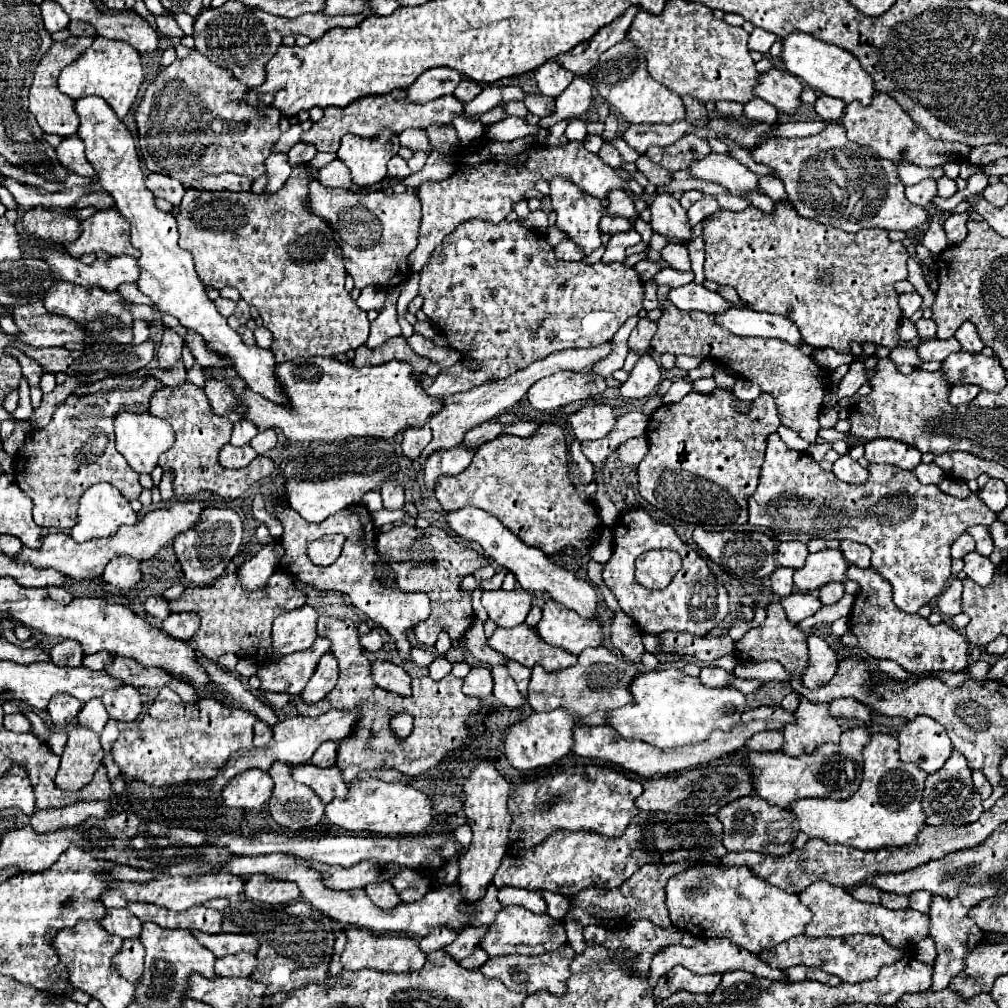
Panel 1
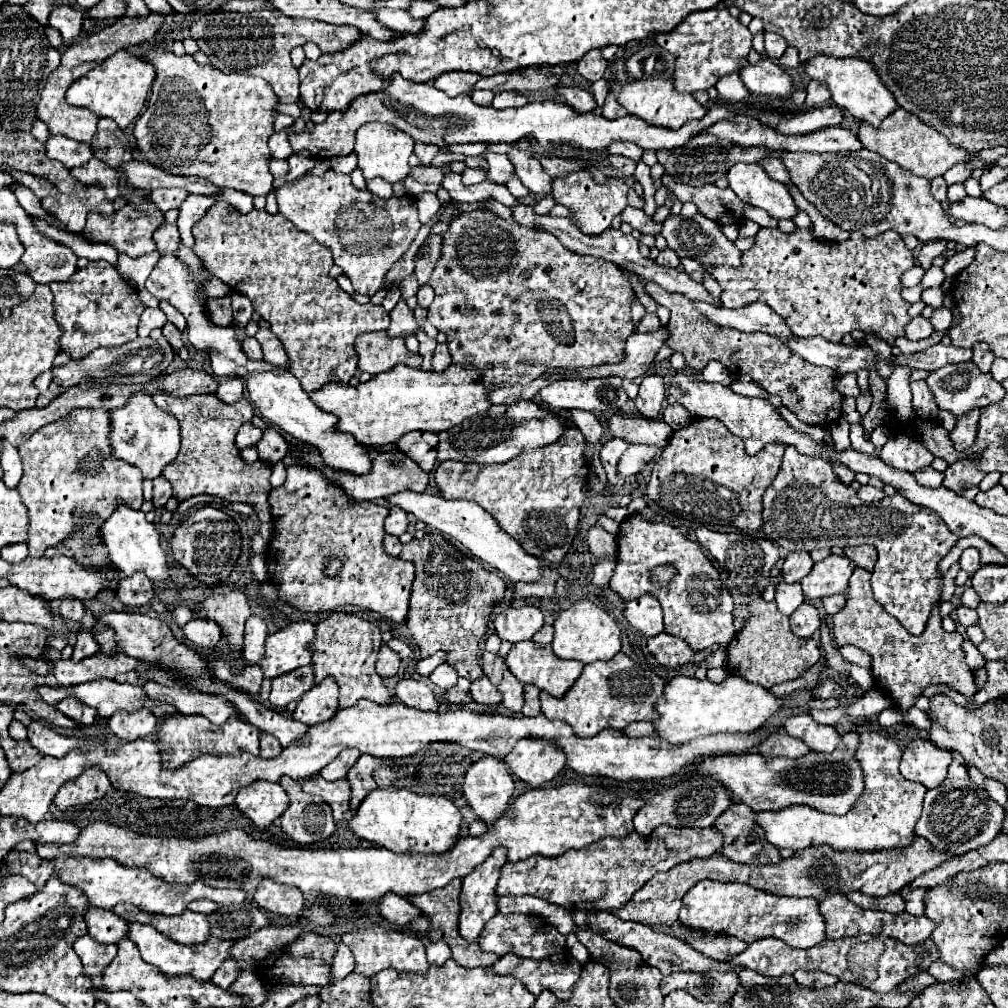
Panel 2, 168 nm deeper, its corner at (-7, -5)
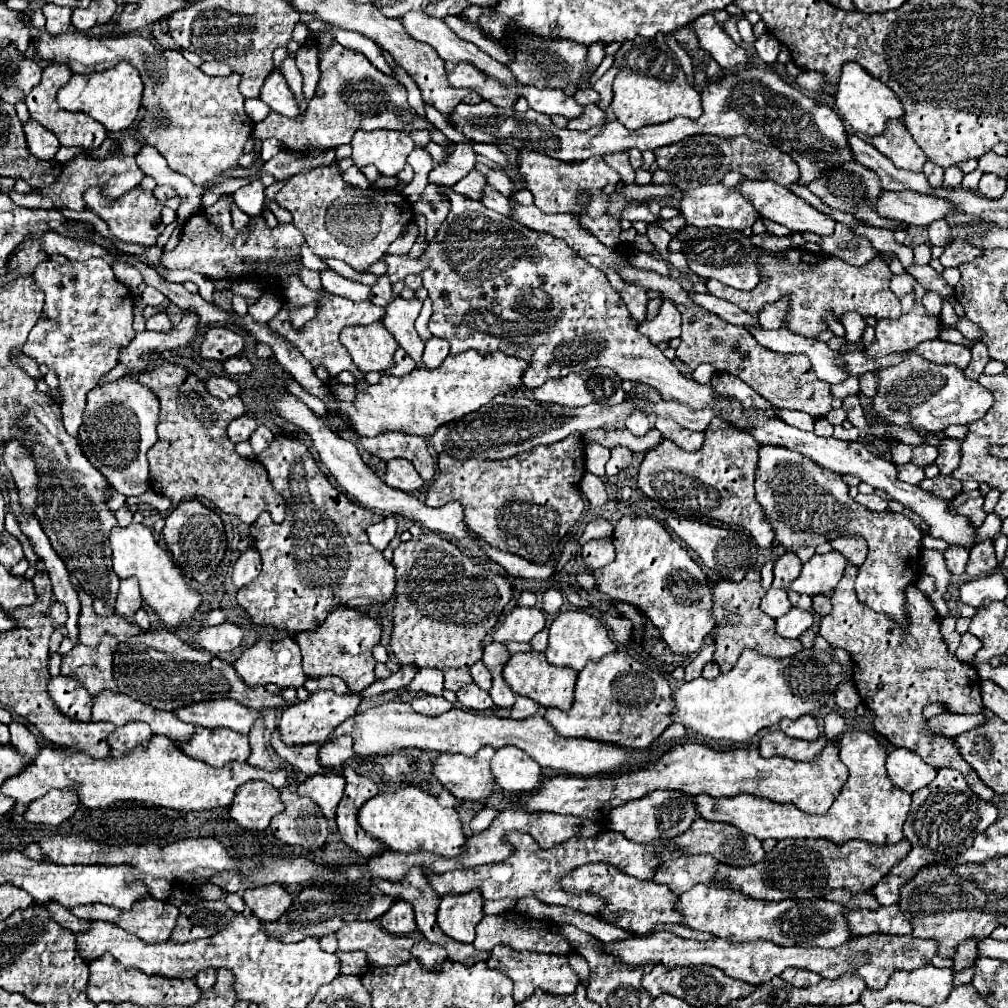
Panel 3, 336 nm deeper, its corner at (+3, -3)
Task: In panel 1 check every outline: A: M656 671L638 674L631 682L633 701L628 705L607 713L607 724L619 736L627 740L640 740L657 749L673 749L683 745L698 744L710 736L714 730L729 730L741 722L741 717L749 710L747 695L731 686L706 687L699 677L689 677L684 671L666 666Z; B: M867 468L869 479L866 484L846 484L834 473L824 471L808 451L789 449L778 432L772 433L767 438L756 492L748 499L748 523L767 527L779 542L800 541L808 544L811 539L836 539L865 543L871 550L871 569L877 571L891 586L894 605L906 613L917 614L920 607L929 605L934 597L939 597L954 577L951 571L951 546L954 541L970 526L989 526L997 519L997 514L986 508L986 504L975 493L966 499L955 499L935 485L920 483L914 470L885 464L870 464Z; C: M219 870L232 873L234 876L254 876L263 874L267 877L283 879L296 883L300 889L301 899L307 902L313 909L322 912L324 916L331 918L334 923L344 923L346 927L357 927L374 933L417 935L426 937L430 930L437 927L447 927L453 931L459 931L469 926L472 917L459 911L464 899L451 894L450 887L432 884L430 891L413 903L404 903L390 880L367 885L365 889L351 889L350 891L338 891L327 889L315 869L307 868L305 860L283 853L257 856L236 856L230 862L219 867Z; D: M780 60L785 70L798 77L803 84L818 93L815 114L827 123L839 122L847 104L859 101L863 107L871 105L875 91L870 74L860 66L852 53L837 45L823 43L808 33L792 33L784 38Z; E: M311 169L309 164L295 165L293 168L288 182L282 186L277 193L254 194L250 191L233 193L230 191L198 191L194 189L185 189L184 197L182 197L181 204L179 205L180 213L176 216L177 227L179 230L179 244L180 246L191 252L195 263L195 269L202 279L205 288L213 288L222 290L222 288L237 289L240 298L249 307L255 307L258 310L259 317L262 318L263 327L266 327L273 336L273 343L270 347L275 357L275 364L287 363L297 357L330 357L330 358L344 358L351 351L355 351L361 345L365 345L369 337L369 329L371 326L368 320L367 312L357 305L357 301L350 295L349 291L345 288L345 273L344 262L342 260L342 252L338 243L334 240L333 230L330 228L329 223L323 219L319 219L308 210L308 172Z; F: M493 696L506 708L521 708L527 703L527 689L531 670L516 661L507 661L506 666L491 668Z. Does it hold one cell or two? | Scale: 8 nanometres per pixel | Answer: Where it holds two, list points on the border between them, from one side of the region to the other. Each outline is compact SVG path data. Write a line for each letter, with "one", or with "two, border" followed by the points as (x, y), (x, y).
A: one
B: one
C: two, border (365, 889), (367, 896), (377, 906), (382, 908), (388, 909), (402, 903)
D: two, border (818, 95), (821, 93), (828, 94), (841, 99), (846, 104)
E: one
F: two, border (504, 666), (507, 668), (508, 674), (519, 692), (526, 698)

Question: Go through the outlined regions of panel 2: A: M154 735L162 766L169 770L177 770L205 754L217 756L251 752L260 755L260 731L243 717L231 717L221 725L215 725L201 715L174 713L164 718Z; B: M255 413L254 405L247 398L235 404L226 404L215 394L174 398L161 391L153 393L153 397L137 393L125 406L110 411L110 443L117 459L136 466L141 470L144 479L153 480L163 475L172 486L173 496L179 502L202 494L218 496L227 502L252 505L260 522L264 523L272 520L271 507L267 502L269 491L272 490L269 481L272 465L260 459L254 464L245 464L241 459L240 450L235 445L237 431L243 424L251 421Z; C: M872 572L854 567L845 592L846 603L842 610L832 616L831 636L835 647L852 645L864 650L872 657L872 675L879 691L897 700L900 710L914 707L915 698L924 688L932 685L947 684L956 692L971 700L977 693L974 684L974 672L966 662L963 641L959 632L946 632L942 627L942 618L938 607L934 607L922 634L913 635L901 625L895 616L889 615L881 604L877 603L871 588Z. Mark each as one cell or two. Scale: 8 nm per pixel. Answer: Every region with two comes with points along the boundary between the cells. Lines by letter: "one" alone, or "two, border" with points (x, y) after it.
A: one
B: two, border (152, 397), (151, 399), (170, 413), (179, 425), (178, 452), (162, 470), (162, 474)
C: one

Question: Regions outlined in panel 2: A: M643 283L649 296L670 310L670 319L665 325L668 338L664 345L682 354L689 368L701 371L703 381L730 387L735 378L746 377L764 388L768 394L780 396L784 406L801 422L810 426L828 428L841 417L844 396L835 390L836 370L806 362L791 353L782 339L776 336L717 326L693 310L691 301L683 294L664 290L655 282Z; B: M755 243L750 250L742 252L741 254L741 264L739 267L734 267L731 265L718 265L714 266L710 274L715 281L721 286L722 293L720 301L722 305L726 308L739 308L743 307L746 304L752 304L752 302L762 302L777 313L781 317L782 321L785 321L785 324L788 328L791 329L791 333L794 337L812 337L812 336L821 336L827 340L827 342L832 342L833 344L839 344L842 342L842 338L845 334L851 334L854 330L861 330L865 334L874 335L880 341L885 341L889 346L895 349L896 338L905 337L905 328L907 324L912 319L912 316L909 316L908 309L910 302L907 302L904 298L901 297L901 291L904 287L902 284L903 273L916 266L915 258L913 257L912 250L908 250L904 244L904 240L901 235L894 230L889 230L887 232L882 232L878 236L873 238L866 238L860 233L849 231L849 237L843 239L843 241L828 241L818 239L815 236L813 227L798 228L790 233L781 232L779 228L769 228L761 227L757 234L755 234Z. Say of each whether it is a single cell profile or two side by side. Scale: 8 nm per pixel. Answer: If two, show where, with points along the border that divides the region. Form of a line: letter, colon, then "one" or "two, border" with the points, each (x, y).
A: two, border (702, 371), (709, 361), (717, 359), (735, 377)
B: one

